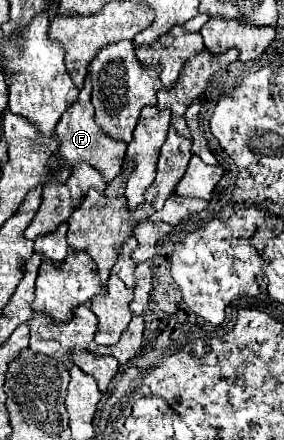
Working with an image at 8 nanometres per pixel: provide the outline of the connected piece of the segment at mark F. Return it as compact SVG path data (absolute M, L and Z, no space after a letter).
M85 79L85 87L79 91L75 103L71 105L71 109L67 109L67 113L63 113L61 121L55 127L55 133L61 139L61 145L57 149L57 153L49 159L47 169L51 171L53 177L57 177L59 181L67 181L67 177L73 171L73 165L77 161L87 161L89 165L93 165L95 169L99 169L103 173L103 177L109 181L113 181L123 165L125 159L125 149L123 149L123 141L115 141L111 137L107 137L107 133L103 133L103 129L97 125L95 121L95 109L91 105L91 79Z

